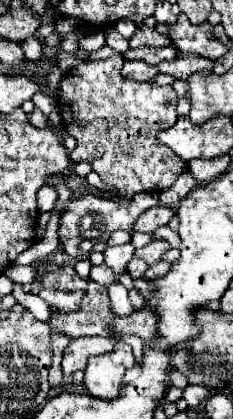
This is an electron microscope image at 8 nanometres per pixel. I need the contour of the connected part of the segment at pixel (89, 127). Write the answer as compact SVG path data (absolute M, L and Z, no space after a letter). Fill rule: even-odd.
M109 46L91 52L85 64L65 72L55 100L65 130L77 140L71 160L75 164L89 162L101 180L119 188L123 198L133 198L139 192L157 194L173 186L173 180L185 172L187 162L157 140L157 132L177 120L175 90L171 86L125 80L120 72L123 63L122 54Z

